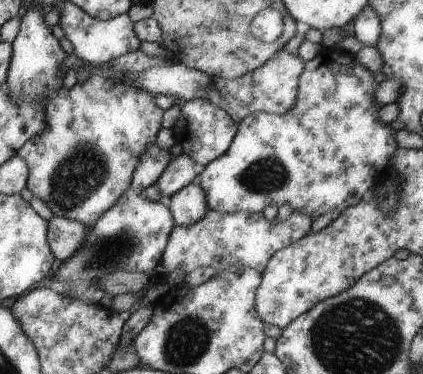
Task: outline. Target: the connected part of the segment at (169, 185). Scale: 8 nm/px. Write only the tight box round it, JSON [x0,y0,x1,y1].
[157,153,204,196]

